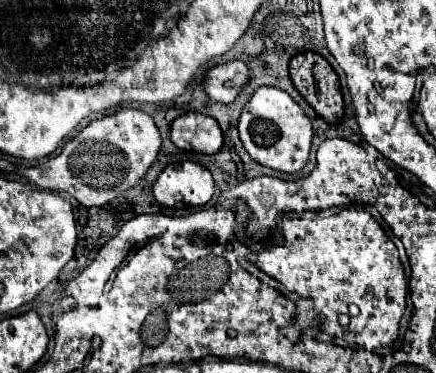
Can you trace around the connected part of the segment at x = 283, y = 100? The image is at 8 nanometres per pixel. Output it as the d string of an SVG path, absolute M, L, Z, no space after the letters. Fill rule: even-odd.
M258 87L252 93L238 119L238 133L244 149L260 165L284 173L296 173L308 161L312 145L312 123L302 107L278 87Z

